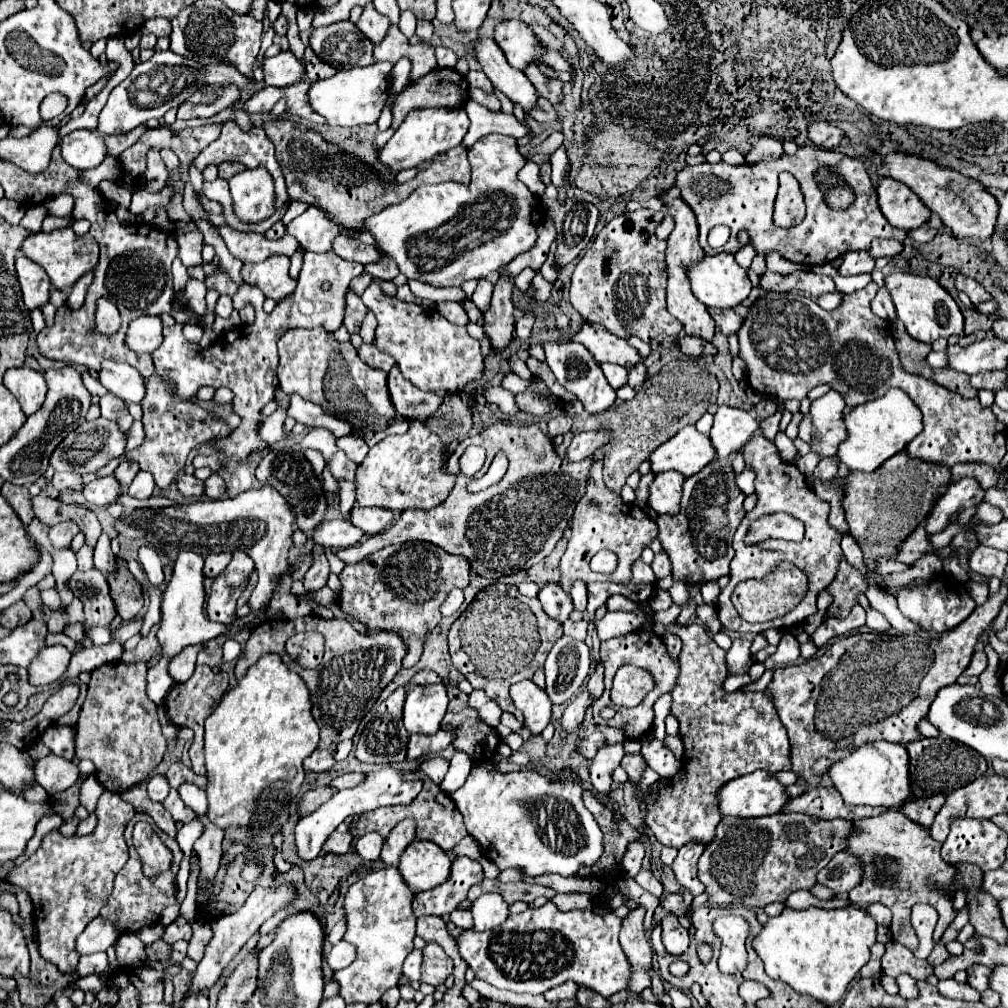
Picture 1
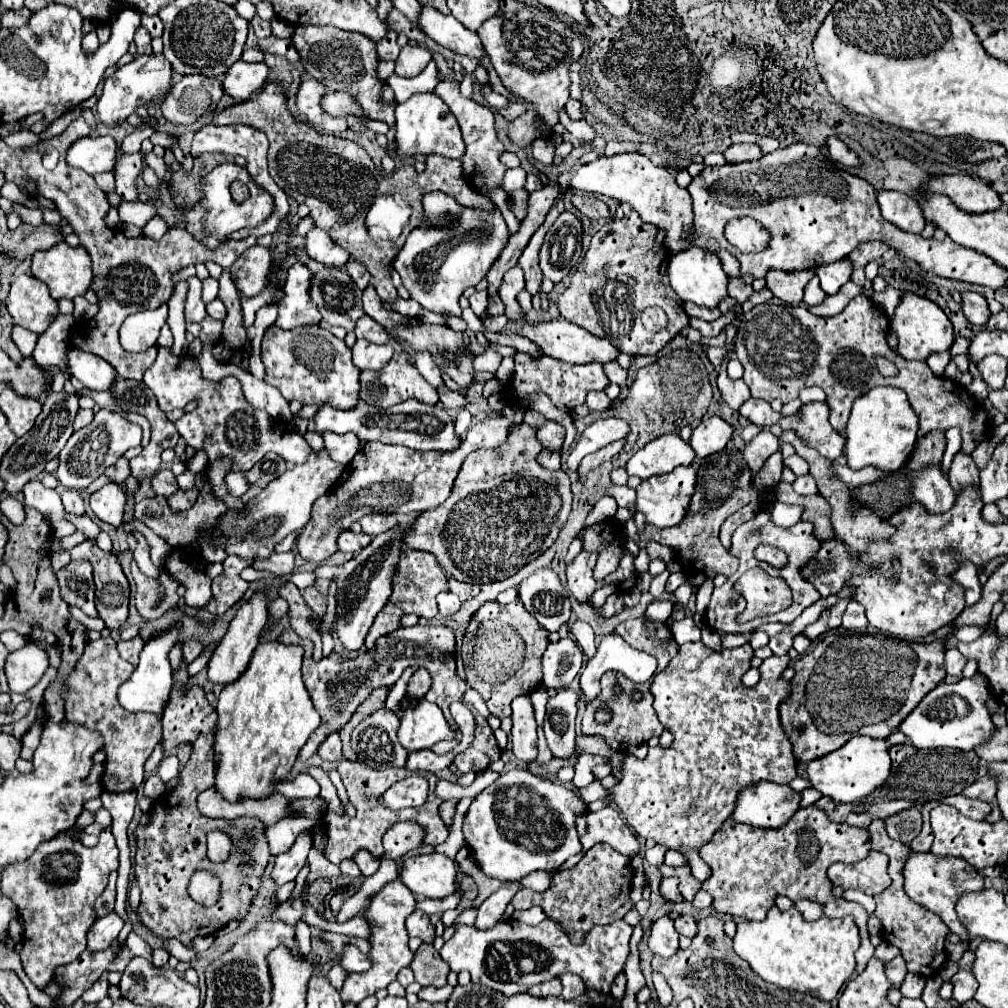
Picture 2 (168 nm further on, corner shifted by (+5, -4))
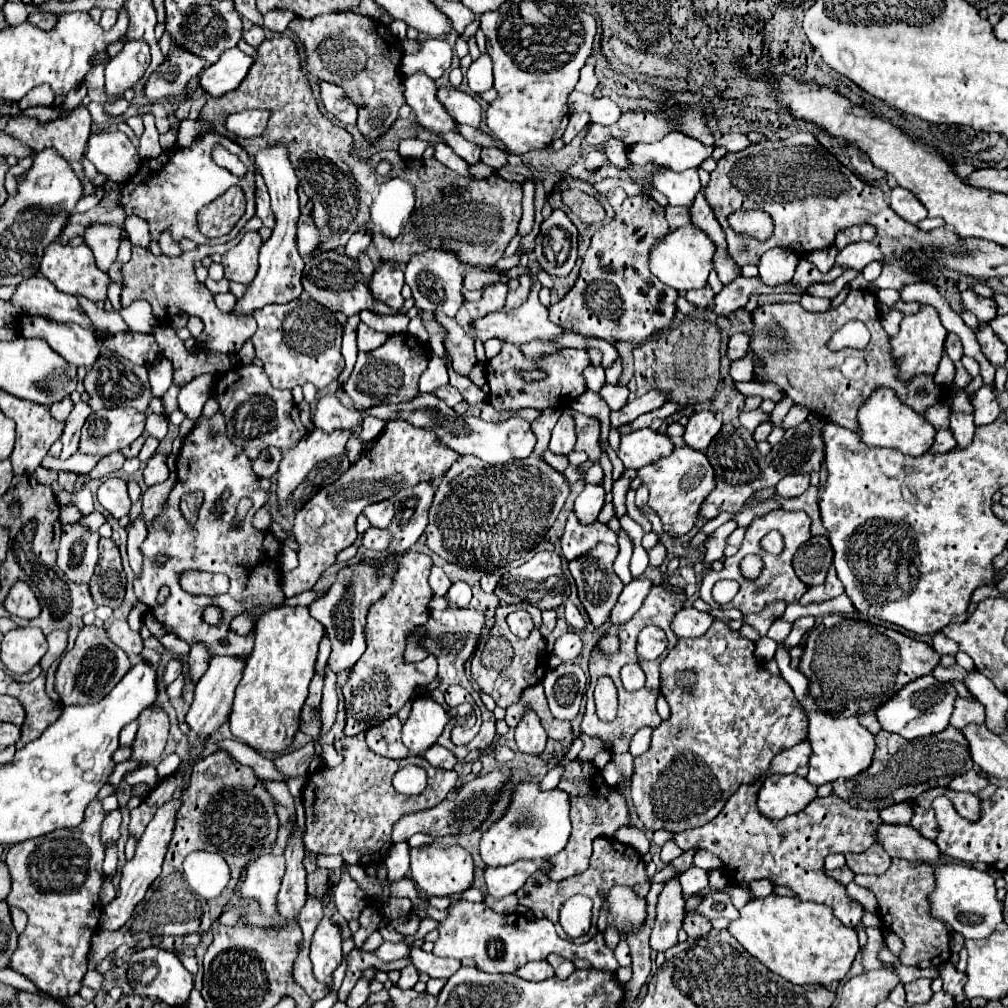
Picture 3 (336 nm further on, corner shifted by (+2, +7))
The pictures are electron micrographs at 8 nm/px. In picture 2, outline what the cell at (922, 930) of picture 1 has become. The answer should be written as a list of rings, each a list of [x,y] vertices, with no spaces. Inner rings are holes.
[[[886,941],[882,945],[878,945],[876,951],[874,951],[874,957],[880,959],[882,963],[888,963],[888,961],[892,961],[898,955],[901,955],[900,950],[897,947],[891,946],[890,943],[886,943]]]

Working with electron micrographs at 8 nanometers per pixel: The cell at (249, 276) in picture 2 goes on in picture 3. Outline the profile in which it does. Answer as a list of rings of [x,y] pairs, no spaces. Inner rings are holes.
[[[247,232],[241,242],[225,252],[223,266],[225,278],[241,284],[251,284],[253,276],[257,274],[257,252],[261,248],[259,232]]]

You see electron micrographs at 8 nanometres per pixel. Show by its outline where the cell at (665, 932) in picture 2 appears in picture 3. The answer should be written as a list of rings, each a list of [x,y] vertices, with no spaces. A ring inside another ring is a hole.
[[[669,880],[659,896],[657,920],[651,932],[651,948],[665,952],[677,944],[677,932],[681,930],[681,912],[685,912],[685,898],[677,880]]]

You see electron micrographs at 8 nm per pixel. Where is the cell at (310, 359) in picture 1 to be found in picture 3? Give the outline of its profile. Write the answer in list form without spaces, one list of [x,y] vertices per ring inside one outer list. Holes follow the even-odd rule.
[[[301,296],[289,304],[271,304],[269,308],[259,308],[253,312],[253,316],[259,324],[257,332],[253,334],[255,354],[261,358],[263,370],[275,388],[293,390],[293,386],[303,386],[307,382],[315,384],[317,388],[325,388],[343,372],[343,326],[325,306],[307,296]]]

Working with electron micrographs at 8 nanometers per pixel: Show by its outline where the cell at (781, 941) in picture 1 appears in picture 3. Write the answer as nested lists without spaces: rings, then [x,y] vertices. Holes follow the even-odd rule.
[[[777,894],[763,898],[763,900],[757,900],[757,898],[751,900],[747,906],[743,906],[739,910],[739,918],[733,920],[727,930],[763,966],[767,966],[771,972],[779,974],[781,978],[785,978],[793,984],[819,984],[829,990],[837,990],[837,984],[845,978],[845,974],[849,972],[849,968],[859,952],[857,930],[843,926],[833,916],[833,908],[825,908],[823,904],[801,902],[799,898],[787,898],[787,896],[777,896]]]

